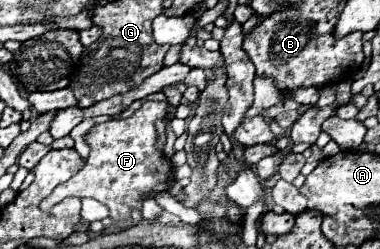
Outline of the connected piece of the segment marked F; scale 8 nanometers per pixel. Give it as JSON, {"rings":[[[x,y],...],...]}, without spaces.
{"rings":[[[145,101],[141,109],[127,119],[113,119],[93,125],[85,135],[85,141],[91,149],[87,167],[83,167],[73,179],[57,185],[51,195],[41,199],[43,213],[65,215],[66,202],[71,197],[79,197],[83,213],[83,199],[97,199],[109,209],[109,217],[115,223],[125,223],[131,219],[131,211],[141,209],[141,203],[147,197],[157,197],[159,193],[167,191],[173,183],[173,163],[157,147],[159,135],[155,129],[155,119],[165,117],[165,113],[165,103]]]}

